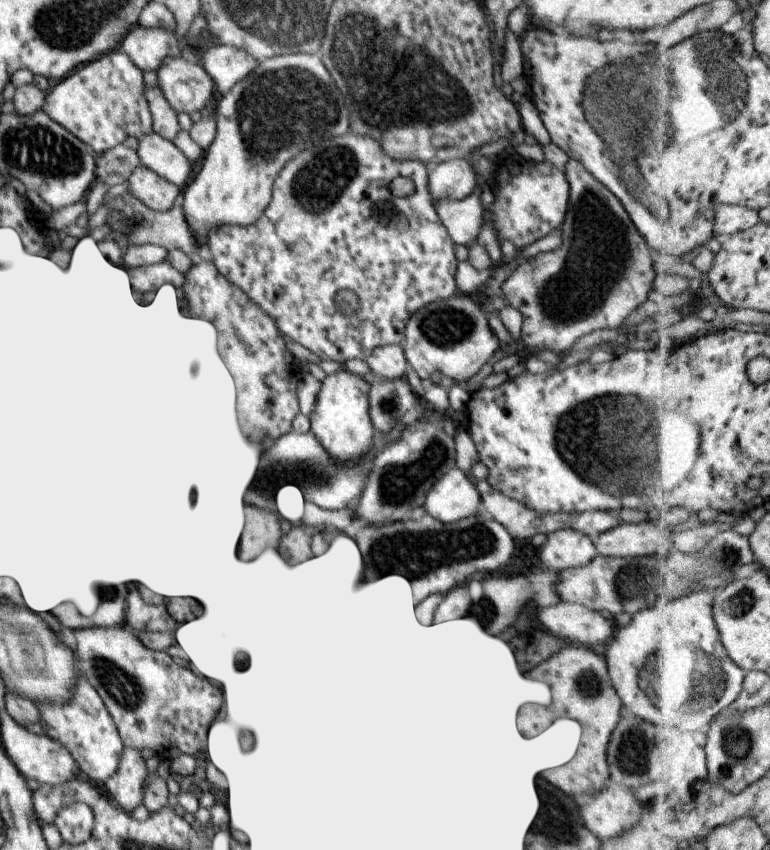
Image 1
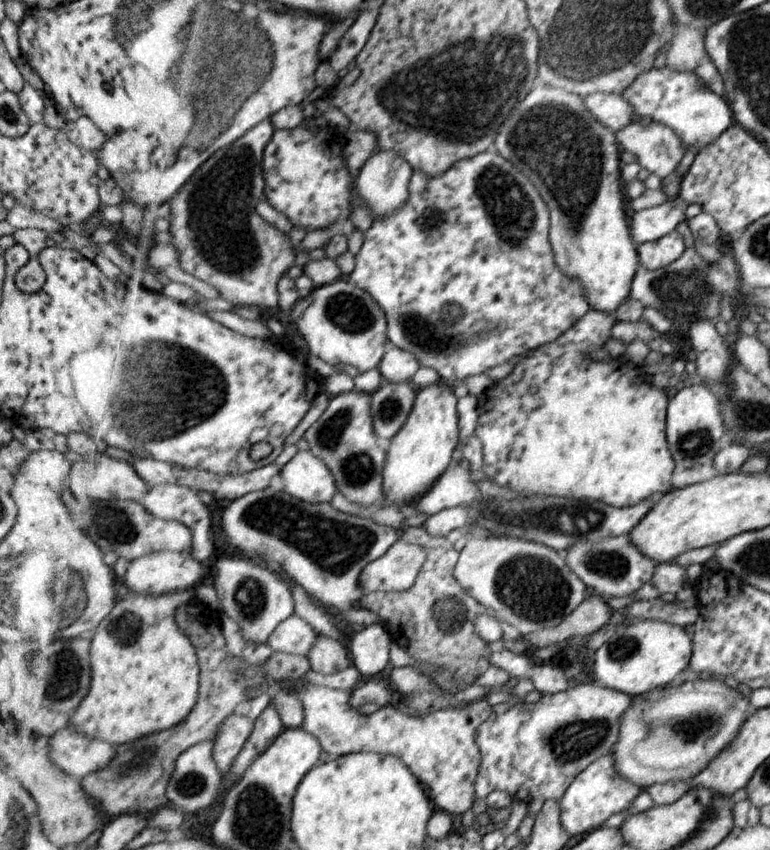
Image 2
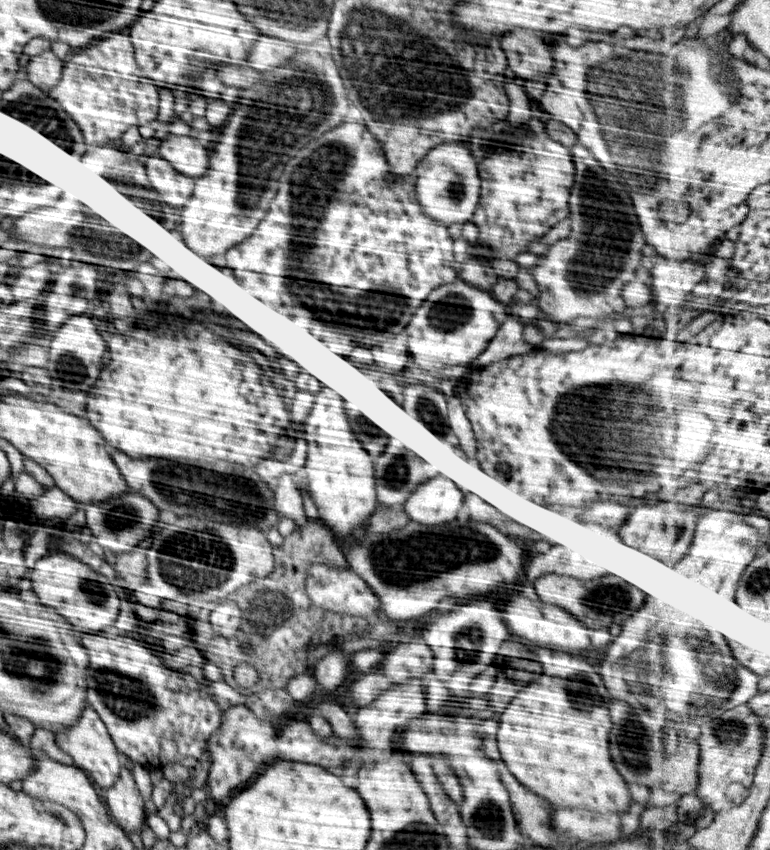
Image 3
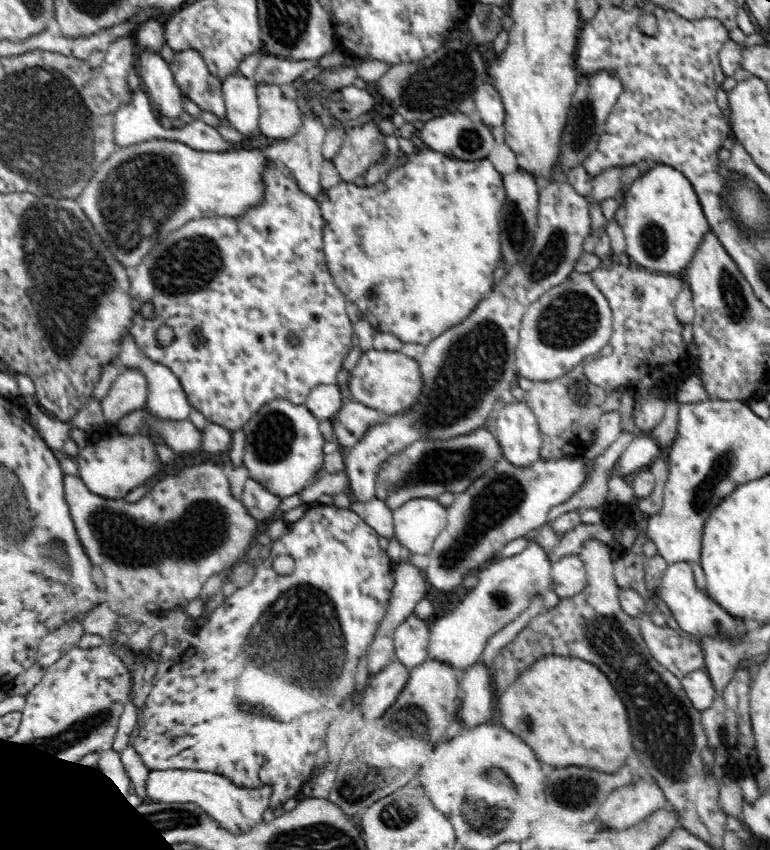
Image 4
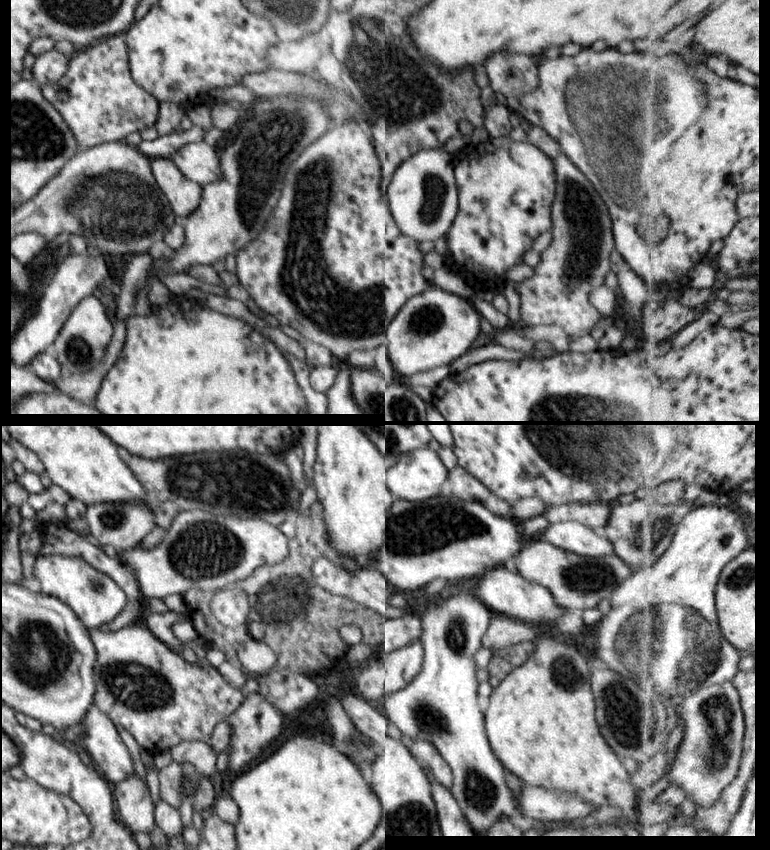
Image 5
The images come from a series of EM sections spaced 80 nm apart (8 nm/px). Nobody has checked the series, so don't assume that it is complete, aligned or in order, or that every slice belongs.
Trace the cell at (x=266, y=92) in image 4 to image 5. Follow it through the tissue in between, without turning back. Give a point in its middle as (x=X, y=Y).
(x=181, y=195)

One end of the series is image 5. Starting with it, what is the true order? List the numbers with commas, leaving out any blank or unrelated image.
5, 3, 2, 1, 4

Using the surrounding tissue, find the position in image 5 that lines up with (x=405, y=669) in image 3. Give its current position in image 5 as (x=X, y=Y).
(x=396, y=643)

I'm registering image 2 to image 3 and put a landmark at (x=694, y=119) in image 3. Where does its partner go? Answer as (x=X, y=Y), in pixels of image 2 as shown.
(x=161, y=69)

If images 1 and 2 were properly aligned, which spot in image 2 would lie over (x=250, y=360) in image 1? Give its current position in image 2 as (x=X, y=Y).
(x=531, y=394)

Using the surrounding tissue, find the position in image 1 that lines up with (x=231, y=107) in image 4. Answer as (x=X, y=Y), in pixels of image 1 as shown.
(x=166, y=147)

